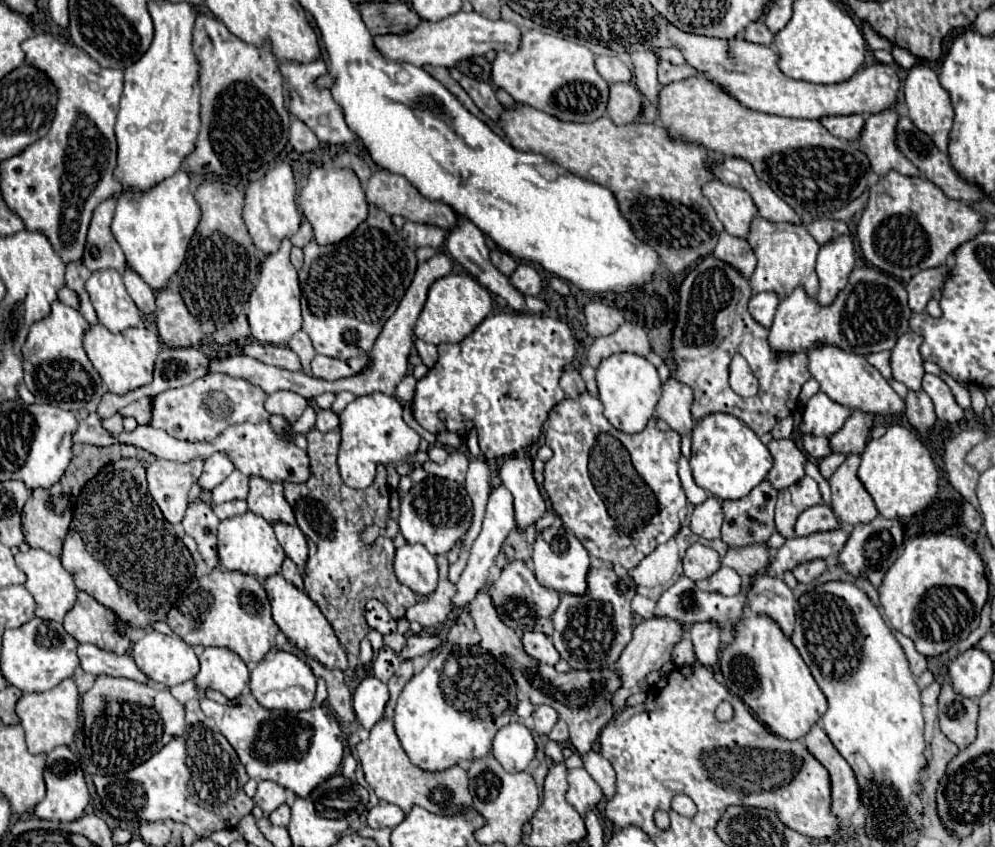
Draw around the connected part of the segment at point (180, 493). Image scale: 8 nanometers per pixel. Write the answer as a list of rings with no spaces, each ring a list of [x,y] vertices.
[[[157,459],[147,467],[147,483],[153,501],[171,525],[179,525],[187,509],[187,493],[199,479],[203,461],[195,459],[189,463],[173,463]]]

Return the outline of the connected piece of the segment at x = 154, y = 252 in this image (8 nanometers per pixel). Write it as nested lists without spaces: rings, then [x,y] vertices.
[[[177,171],[141,195],[127,193],[119,197],[111,231],[125,253],[127,265],[153,291],[159,291],[181,267],[189,239],[193,237],[199,219],[201,209],[189,191],[189,175]]]

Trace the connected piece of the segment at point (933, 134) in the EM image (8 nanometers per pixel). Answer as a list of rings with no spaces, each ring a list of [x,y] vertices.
[[[913,65],[909,69],[909,75],[903,83],[903,93],[905,93],[905,103],[909,109],[909,117],[915,123],[915,127],[923,133],[927,133],[933,143],[939,147],[939,151],[947,151],[947,141],[949,141],[949,131],[953,125],[953,107],[949,101],[949,93],[941,87],[937,75],[933,69],[927,65]]]

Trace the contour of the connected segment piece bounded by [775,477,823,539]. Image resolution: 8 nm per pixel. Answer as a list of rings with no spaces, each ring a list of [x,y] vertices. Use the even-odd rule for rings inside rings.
[[[803,477],[799,483],[783,489],[779,493],[779,501],[777,501],[777,509],[775,509],[775,529],[777,533],[781,533],[785,539],[795,537],[795,521],[797,517],[809,509],[811,505],[819,505],[821,493],[817,483],[811,477]]]

